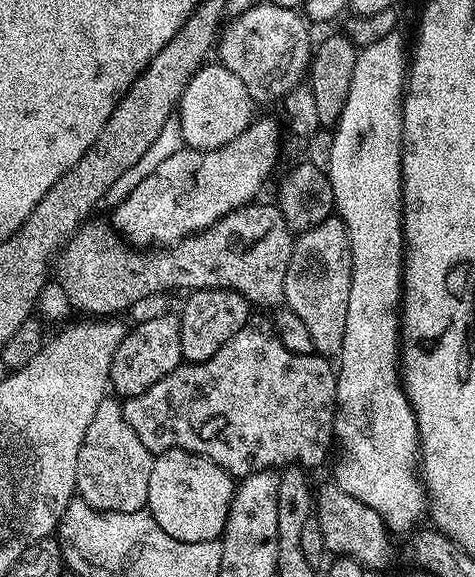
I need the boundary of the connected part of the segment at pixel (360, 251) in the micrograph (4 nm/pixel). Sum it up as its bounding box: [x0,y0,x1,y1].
[327,32,427,530]

